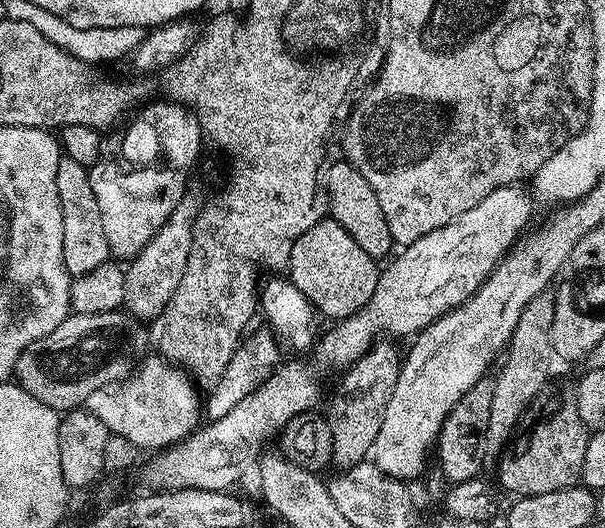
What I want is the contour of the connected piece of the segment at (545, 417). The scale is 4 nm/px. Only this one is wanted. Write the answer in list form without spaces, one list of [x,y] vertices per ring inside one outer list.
[[[568,387],[559,398],[551,397],[541,405],[526,418],[527,433],[520,432],[497,462],[500,483],[516,498],[567,489],[583,475],[589,430],[581,419],[574,388]]]

